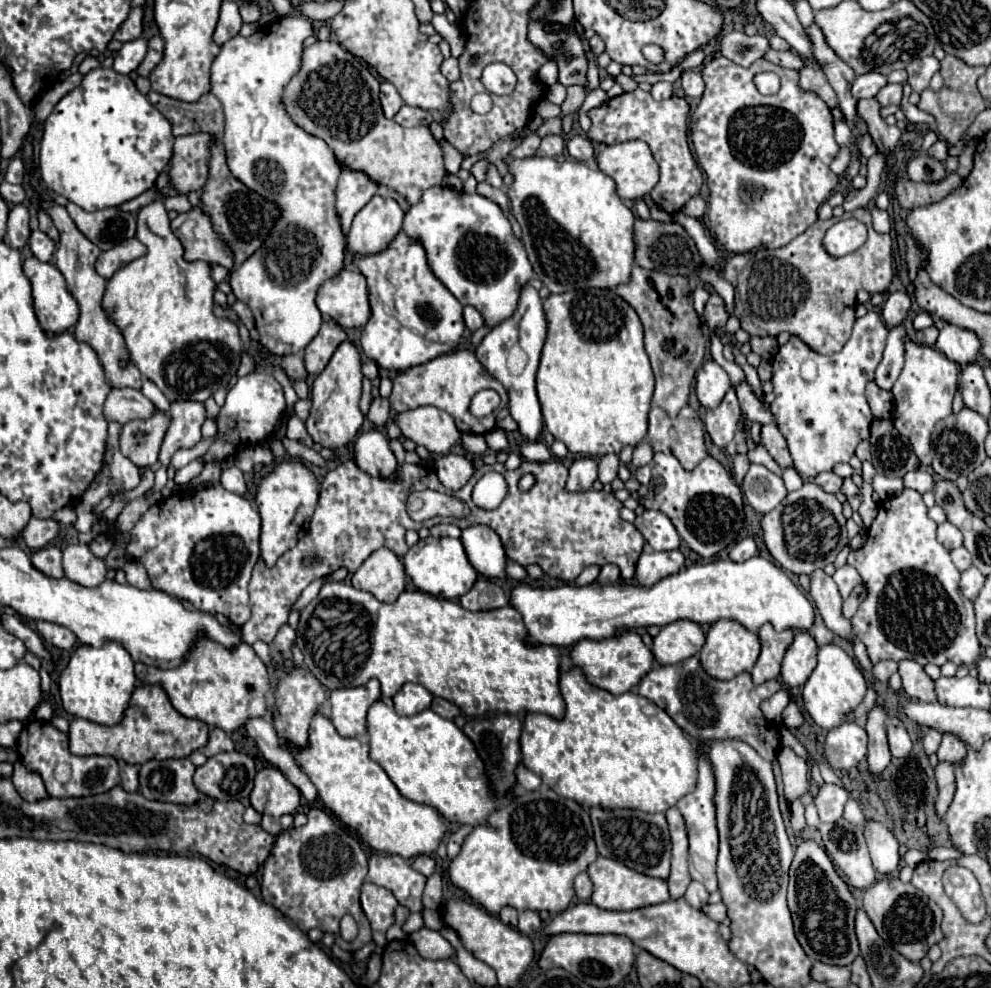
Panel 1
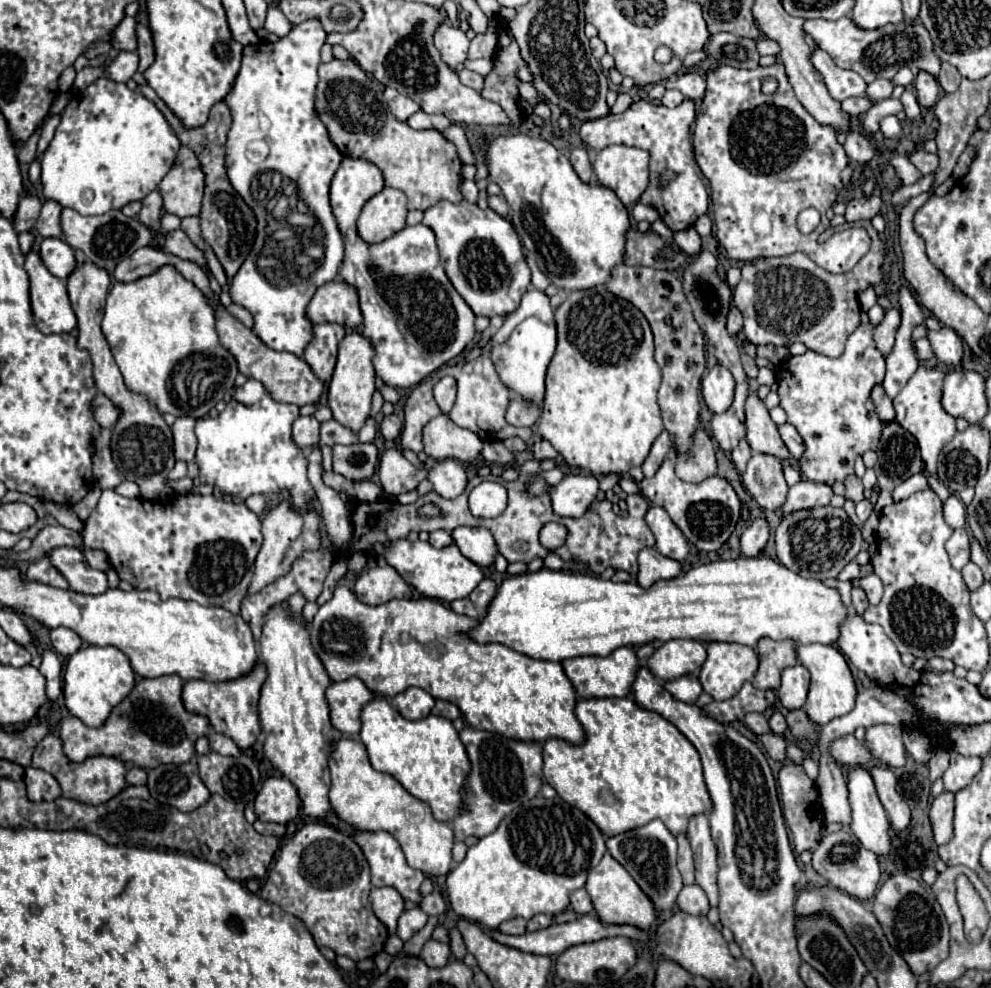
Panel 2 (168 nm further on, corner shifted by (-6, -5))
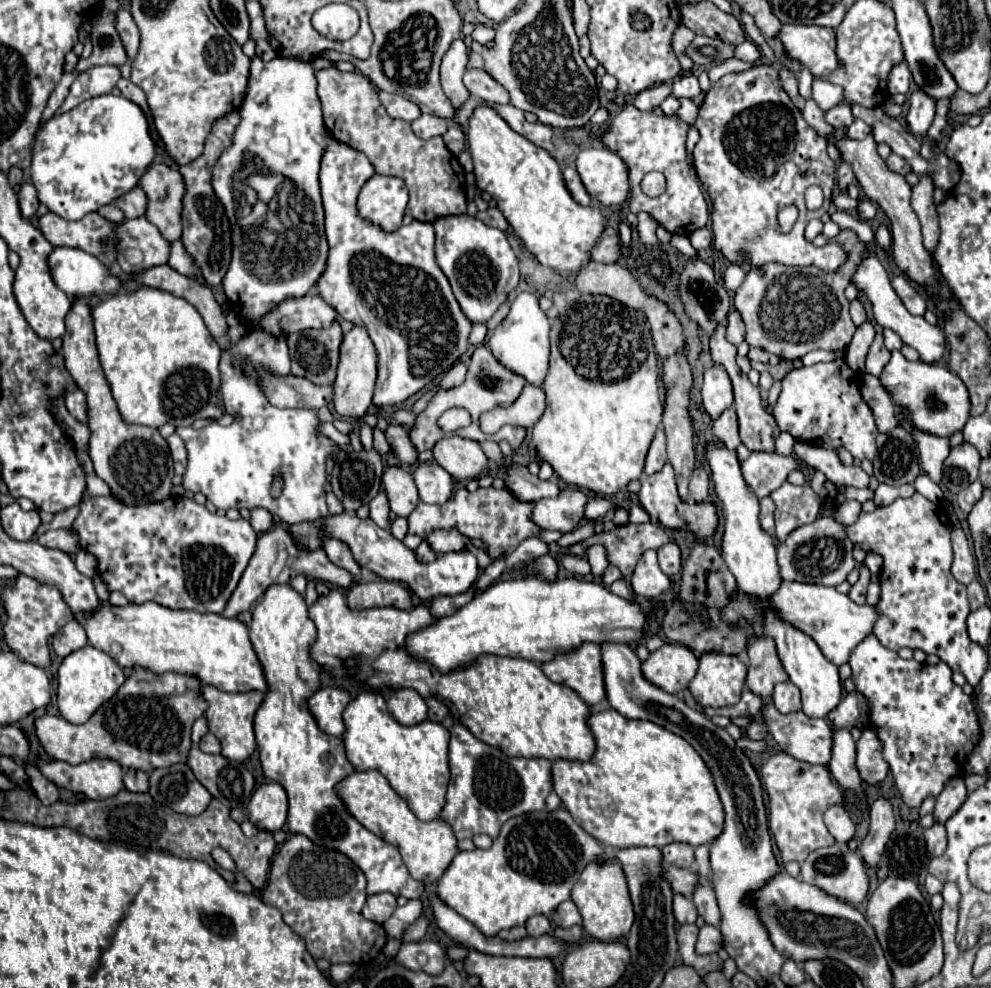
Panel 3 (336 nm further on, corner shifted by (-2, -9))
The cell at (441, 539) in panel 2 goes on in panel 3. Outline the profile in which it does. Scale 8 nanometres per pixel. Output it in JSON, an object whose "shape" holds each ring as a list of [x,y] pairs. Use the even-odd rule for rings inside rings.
{"shape":[[[421,541],[421,545],[415,549],[415,553],[423,563],[431,563],[437,557],[437,553],[431,549],[431,545],[427,541]]]}

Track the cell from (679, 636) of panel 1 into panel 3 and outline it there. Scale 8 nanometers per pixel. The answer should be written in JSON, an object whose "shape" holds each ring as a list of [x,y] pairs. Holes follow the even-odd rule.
{"shape":[[[665,643],[643,663],[643,675],[667,693],[681,693],[697,673],[697,655],[679,643]]]}

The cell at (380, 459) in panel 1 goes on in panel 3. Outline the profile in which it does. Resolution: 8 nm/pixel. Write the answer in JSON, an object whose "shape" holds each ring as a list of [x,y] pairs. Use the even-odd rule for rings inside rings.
{"shape":[[[395,465],[387,467],[383,473],[383,489],[387,493],[391,511],[395,511],[397,515],[407,517],[417,507],[417,487],[411,473],[407,473],[405,469]]]}

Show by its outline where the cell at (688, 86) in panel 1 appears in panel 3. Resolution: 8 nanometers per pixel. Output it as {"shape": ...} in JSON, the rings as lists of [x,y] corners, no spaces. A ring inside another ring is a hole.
{"shape":[[[687,73],[683,77],[675,77],[673,79],[673,85],[671,85],[671,93],[675,97],[687,97],[687,99],[695,99],[701,95],[701,87],[699,87],[699,81],[695,75]]]}

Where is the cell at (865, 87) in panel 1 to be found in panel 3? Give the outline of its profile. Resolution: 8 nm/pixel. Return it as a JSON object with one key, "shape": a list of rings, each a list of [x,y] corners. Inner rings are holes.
{"shape":[[[839,105],[839,107],[833,107],[831,111],[827,111],[825,119],[827,119],[827,123],[831,123],[837,129],[847,129],[853,123],[853,113],[847,105]]]}

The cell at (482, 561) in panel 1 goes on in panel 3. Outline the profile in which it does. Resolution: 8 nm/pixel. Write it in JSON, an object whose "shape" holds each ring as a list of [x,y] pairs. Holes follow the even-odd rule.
{"shape":[[[439,529],[429,535],[431,543],[435,543],[435,551],[449,553],[449,551],[463,551],[467,547],[467,537],[459,529]]]}

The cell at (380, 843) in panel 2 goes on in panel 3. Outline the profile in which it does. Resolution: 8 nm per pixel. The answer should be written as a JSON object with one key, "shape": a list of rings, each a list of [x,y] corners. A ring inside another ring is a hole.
{"shape":[[[271,585],[265,591],[263,599],[253,609],[253,621],[249,625],[249,635],[251,635],[253,649],[263,665],[265,681],[269,687],[263,703],[259,705],[257,713],[255,713],[255,737],[257,737],[257,747],[259,747],[259,759],[261,759],[261,767],[263,767],[265,777],[277,781],[287,791],[287,797],[289,797],[287,827],[289,827],[289,831],[303,833],[311,841],[315,841],[323,847],[343,851],[365,873],[369,895],[389,891],[395,897],[403,895],[407,899],[419,899],[425,891],[425,885],[423,885],[423,881],[417,881],[409,875],[399,849],[395,845],[383,841],[381,837],[373,835],[357,819],[353,819],[333,789],[339,779],[347,777],[355,769],[345,755],[343,739],[323,733],[307,707],[307,701],[311,699],[311,695],[315,691],[319,691],[319,687],[321,687],[321,671],[317,669],[317,665],[311,659],[311,645],[315,643],[315,623],[309,619],[309,611],[307,611],[303,597],[295,589],[291,589],[289,585]]]}

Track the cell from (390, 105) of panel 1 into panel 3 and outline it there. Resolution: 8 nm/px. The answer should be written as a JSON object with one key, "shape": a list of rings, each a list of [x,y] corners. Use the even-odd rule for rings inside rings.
{"shape":[[[379,91],[379,99],[381,99],[381,105],[385,107],[385,111],[389,113],[389,117],[393,117],[393,119],[403,119],[403,121],[411,123],[421,115],[419,107],[401,95],[391,95],[385,91]]]}

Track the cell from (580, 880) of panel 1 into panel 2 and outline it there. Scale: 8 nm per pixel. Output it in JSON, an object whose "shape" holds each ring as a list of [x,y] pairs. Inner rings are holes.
{"shape":[[[585,889],[573,891],[569,895],[569,901],[571,901],[571,907],[575,909],[575,913],[579,913],[579,915],[591,915],[593,913],[593,903],[591,903],[591,899],[589,899]]]}

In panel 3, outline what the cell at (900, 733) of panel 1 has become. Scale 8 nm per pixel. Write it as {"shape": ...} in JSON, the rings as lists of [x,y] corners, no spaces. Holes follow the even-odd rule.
{"shape":[[[863,729],[857,741],[857,769],[865,783],[877,785],[889,773],[889,763],[883,757],[883,743],[873,729]]]}

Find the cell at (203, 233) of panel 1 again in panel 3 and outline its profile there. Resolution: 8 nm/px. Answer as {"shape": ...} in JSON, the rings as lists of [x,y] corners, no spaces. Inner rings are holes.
{"shape":[[[145,217],[127,219],[119,225],[119,265],[125,273],[163,265],[169,261],[171,243],[163,239],[159,229]]]}

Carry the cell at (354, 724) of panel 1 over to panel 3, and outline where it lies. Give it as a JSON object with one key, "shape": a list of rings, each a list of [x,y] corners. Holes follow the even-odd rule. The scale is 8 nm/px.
{"shape":[[[323,687],[309,699],[309,709],[319,723],[319,729],[327,735],[341,737],[345,733],[343,711],[351,701],[351,693],[343,687]]]}

